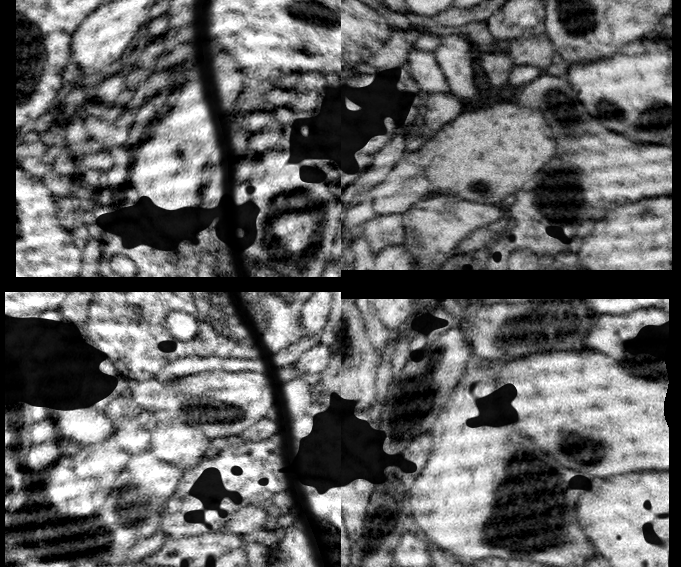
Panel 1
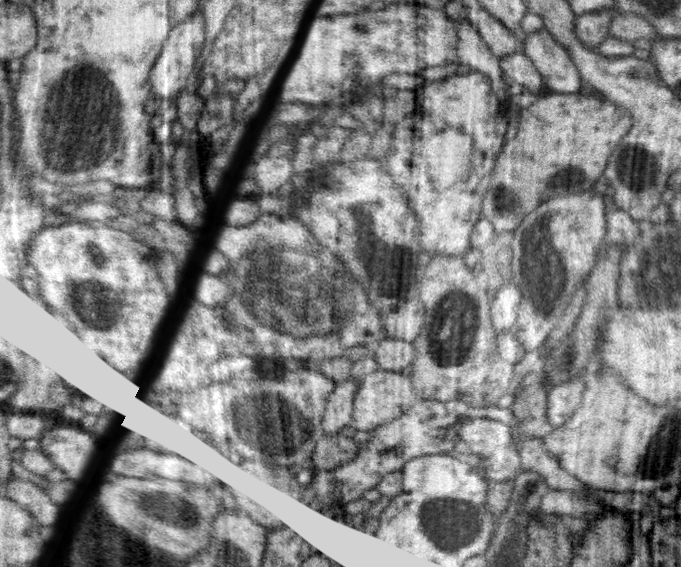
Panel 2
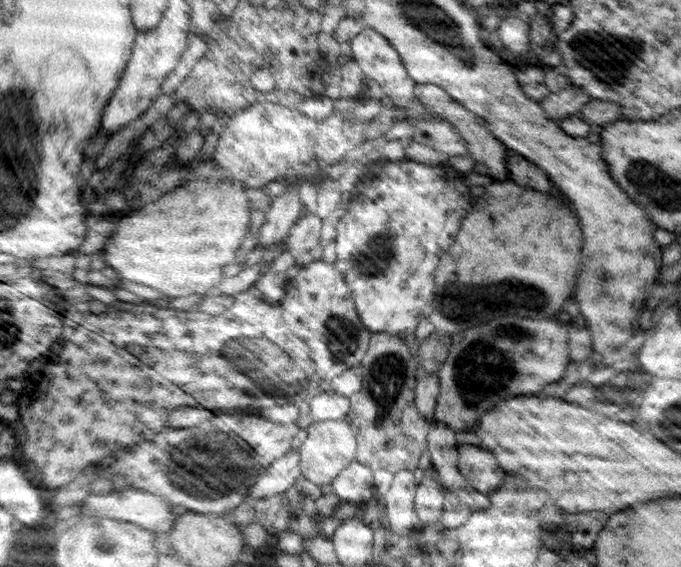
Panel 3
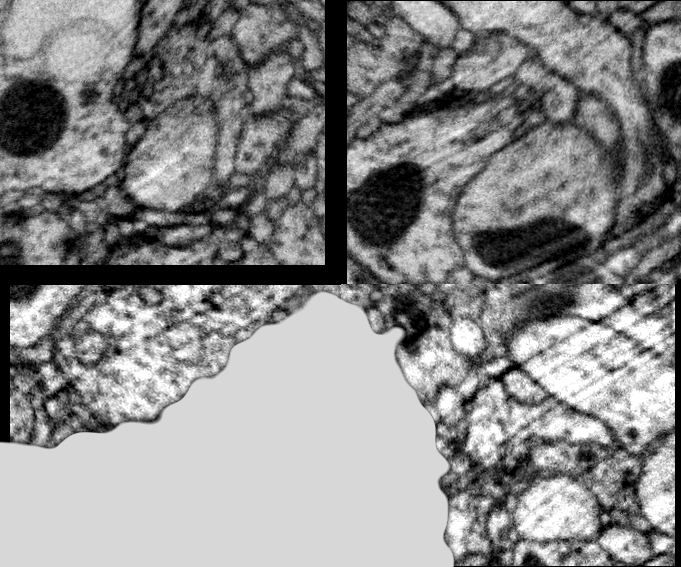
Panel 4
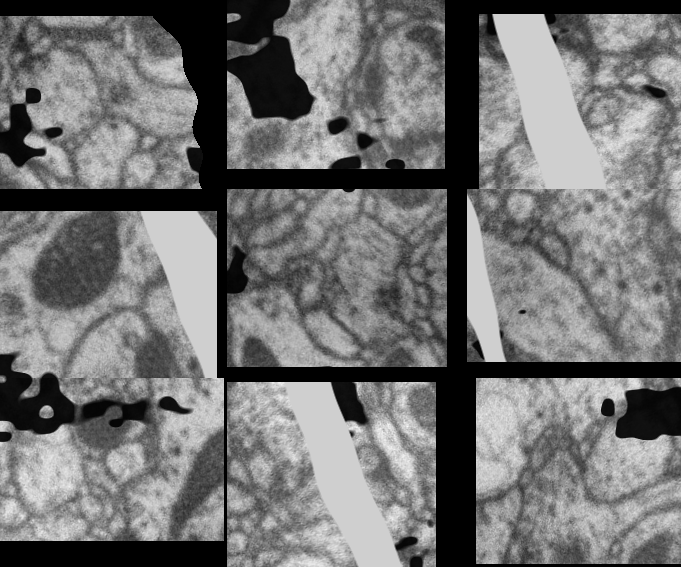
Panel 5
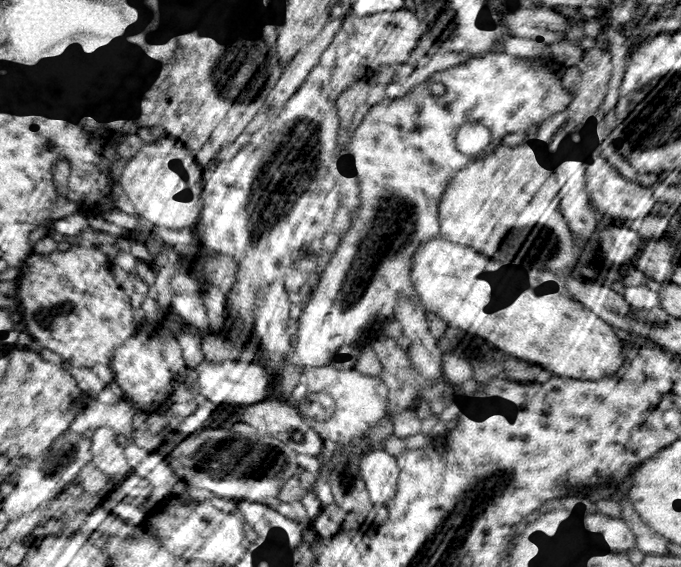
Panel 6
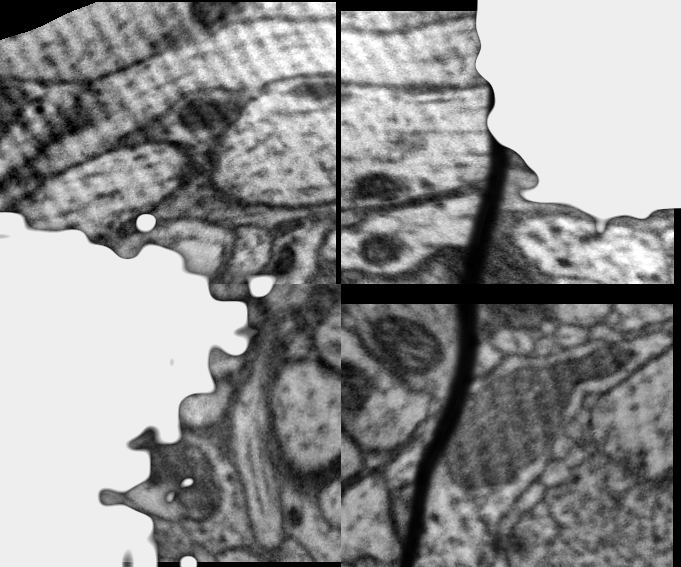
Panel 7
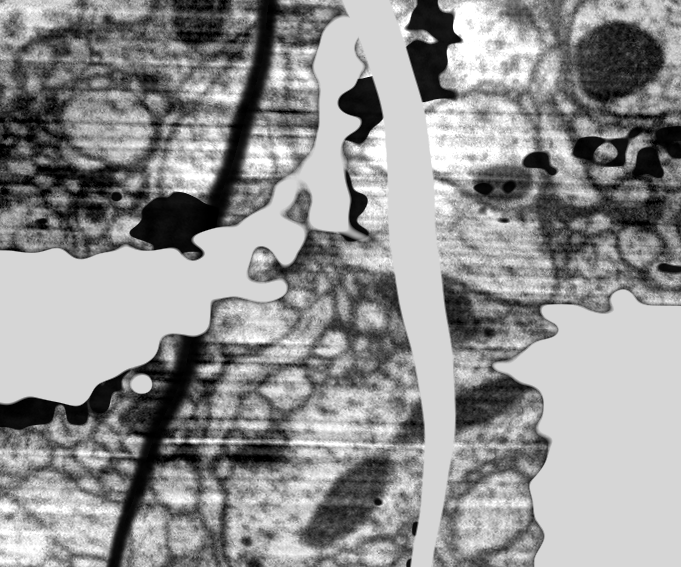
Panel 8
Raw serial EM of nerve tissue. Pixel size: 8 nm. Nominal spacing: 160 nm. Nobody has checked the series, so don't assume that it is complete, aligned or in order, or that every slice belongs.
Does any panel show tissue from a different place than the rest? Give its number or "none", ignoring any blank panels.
7

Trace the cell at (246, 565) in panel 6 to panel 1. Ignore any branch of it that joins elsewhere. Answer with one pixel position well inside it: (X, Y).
(174, 441)

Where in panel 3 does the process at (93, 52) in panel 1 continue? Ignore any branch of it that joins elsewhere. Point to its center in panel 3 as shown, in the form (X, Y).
(151, 55)

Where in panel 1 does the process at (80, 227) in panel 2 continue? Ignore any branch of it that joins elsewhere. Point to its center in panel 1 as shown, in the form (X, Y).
(24, 254)

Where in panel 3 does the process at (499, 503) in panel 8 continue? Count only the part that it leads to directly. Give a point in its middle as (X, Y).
(510, 548)

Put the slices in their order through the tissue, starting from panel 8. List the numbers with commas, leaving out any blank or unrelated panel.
8, 6, 5, 4, 3, 2, 1

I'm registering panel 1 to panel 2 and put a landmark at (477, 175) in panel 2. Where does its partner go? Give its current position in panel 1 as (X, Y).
(365, 172)

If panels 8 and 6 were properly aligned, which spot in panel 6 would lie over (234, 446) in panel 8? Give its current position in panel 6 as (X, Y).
(338, 522)

